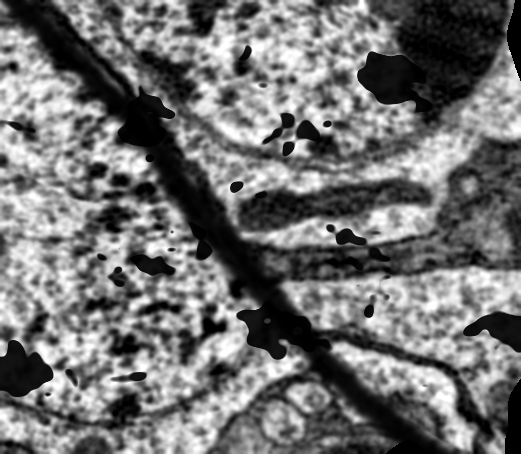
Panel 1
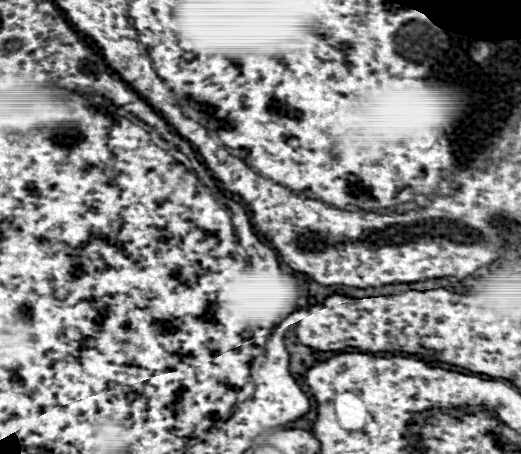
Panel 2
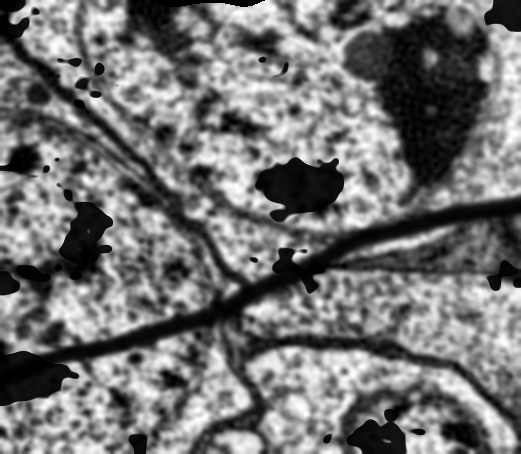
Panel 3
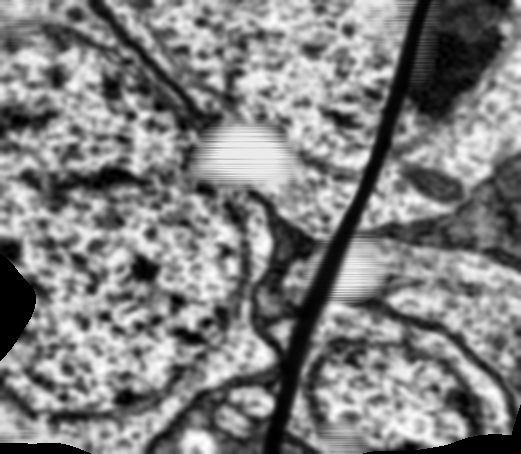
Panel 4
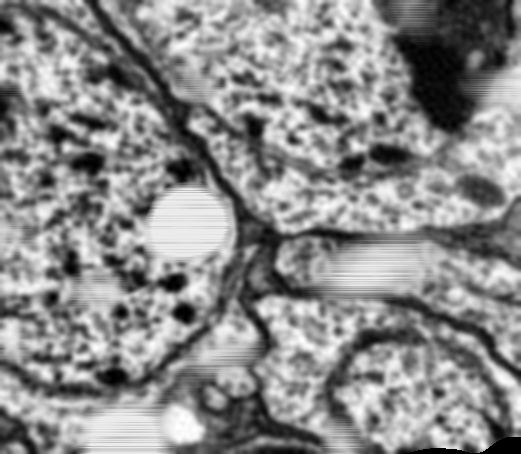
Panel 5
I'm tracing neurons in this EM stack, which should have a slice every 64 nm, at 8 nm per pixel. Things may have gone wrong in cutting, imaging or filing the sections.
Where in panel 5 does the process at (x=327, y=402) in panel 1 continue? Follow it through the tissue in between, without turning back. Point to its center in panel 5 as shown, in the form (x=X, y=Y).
(x=235, y=381)

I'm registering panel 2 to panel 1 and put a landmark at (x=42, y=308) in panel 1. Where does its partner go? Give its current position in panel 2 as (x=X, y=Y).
(x=18, y=364)

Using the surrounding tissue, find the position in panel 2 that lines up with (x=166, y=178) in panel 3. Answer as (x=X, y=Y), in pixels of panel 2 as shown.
(x=207, y=153)

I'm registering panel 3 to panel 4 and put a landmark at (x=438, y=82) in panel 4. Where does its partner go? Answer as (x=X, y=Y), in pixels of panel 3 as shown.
(x=435, y=144)

